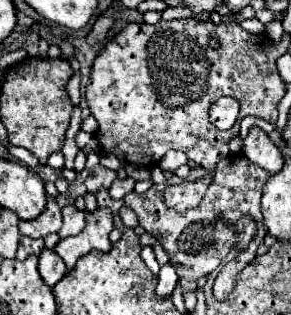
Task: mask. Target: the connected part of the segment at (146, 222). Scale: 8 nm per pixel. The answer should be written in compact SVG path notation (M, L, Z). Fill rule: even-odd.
M229 155L229 157L221 159L221 163L217 163L217 169L213 173L213 183L209 185L205 197L201 199L199 207L195 207L195 209L189 209L185 213L175 213L173 209L165 207L165 203L163 203L165 187L183 182L183 179L177 175L173 175L169 181L165 181L161 185L153 185L147 193L139 195L139 193L131 191L129 195L123 197L123 201L127 207L131 207L137 213L139 225L167 249L169 263L175 267L177 275L181 279L197 281L199 277L209 275L221 263L221 259L231 251L231 247L237 241L237 237L233 233L233 225L241 217L249 215L255 219L255 223L257 223L255 245L263 243L267 229L263 225L259 203L261 203L261 189L267 179L269 179L269 173L265 169L261 169L259 165L251 163L243 155Z

